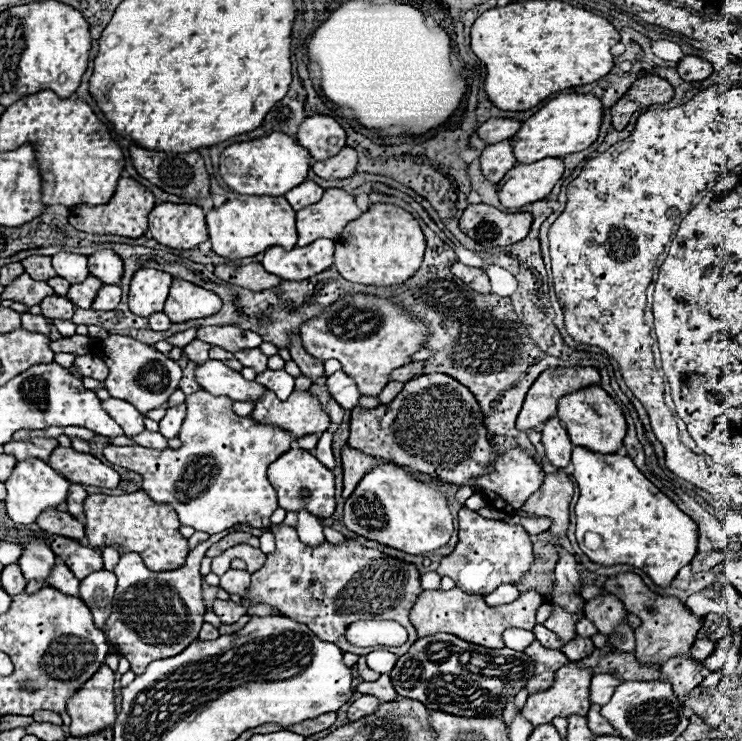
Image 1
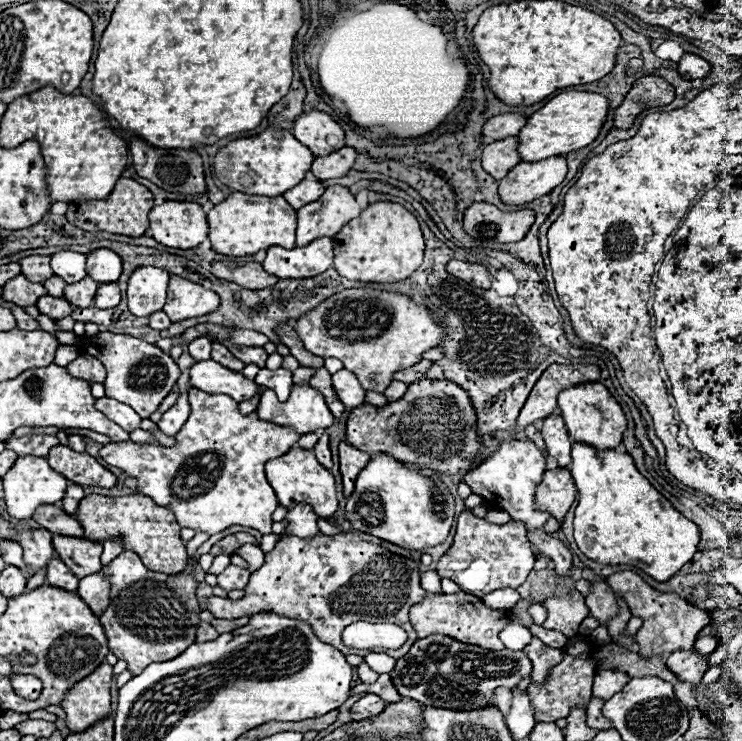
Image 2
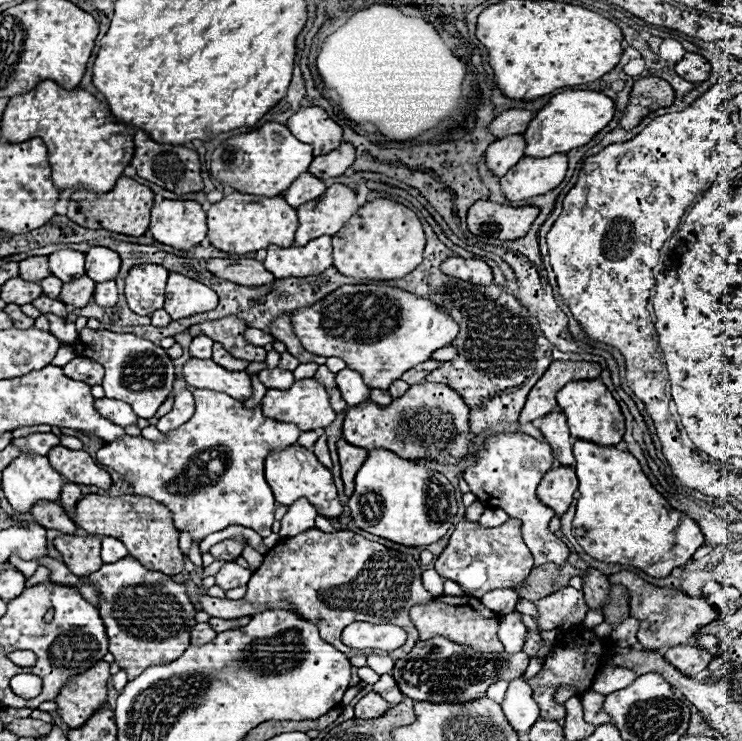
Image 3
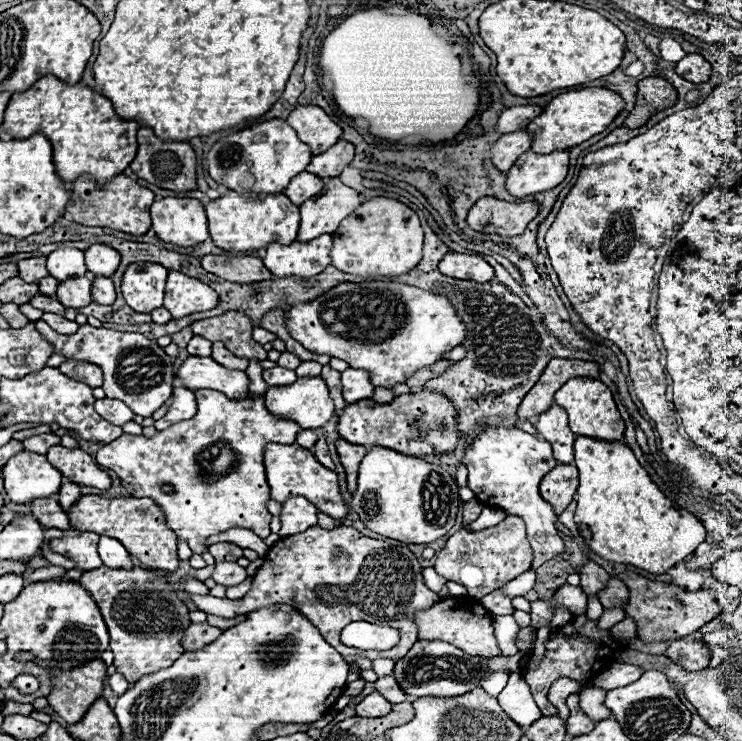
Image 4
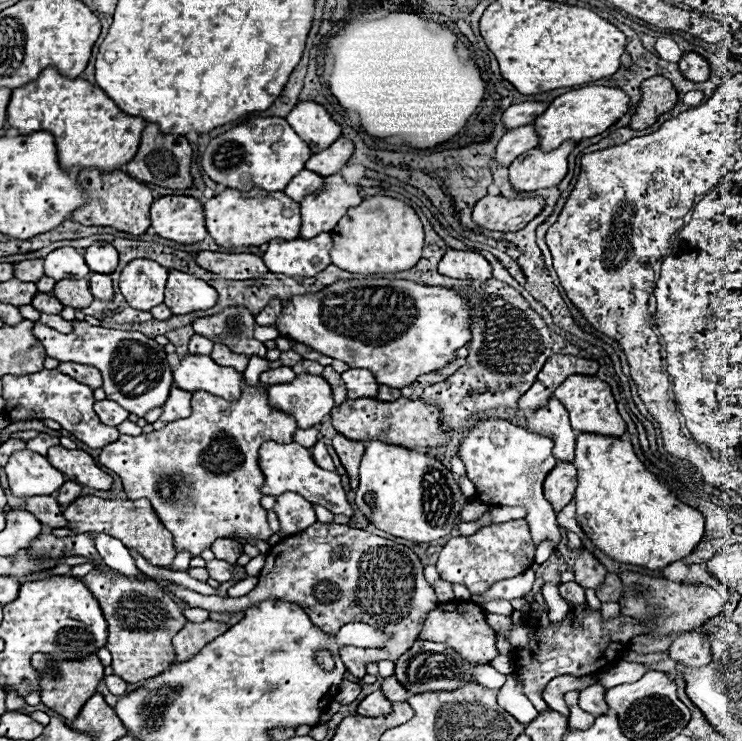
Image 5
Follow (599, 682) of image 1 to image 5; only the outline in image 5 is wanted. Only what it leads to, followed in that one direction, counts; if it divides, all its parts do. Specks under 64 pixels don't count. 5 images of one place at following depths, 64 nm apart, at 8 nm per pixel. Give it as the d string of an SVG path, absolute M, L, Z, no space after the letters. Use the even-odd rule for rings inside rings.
M620 660L610 670L600 672L598 682L604 684L606 688L614 688L620 684L630 684L632 680L640 680L640 676L644 676L644 672L648 672L648 668L644 664Z

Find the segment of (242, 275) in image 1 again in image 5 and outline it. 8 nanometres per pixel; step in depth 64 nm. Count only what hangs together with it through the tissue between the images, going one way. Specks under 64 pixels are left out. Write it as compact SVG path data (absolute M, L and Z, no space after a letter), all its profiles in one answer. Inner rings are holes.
M198 252L196 264L206 268L208 272L220 274L224 278L232 280L248 280L256 278L268 268L264 266L262 258L256 254L224 254L224 252Z

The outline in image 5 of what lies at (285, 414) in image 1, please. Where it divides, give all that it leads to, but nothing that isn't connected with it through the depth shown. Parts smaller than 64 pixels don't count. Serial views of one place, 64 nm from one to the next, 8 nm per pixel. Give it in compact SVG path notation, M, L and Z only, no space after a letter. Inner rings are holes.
M298 374L288 384L268 386L268 402L282 412L296 418L298 428L312 428L322 424L324 416L334 408L330 384L322 376Z

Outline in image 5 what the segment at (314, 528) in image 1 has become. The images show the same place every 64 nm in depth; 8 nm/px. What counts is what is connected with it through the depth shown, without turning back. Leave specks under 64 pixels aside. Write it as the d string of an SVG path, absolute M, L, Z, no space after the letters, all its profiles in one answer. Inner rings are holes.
M284 492L276 498L274 512L278 514L278 520L282 524L282 530L288 534L302 532L304 528L312 526L316 522L314 508L308 500L300 498L294 492Z

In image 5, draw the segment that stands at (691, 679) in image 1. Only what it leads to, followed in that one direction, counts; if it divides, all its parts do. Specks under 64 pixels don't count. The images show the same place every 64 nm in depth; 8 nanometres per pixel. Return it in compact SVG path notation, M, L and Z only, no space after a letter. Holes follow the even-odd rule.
M682 632L674 638L670 646L672 660L684 664L684 666L706 666L710 662L710 640L704 632Z

